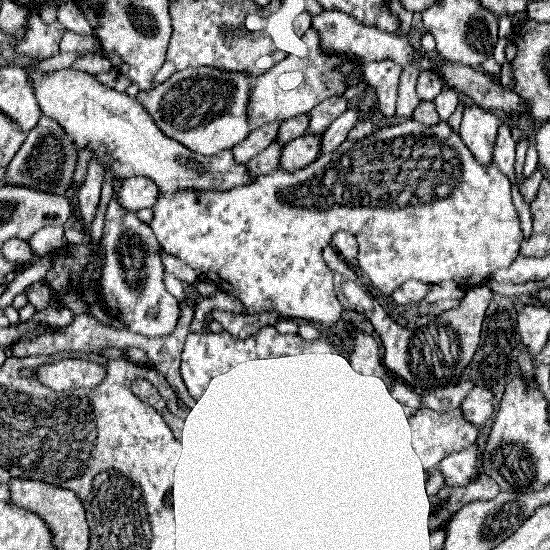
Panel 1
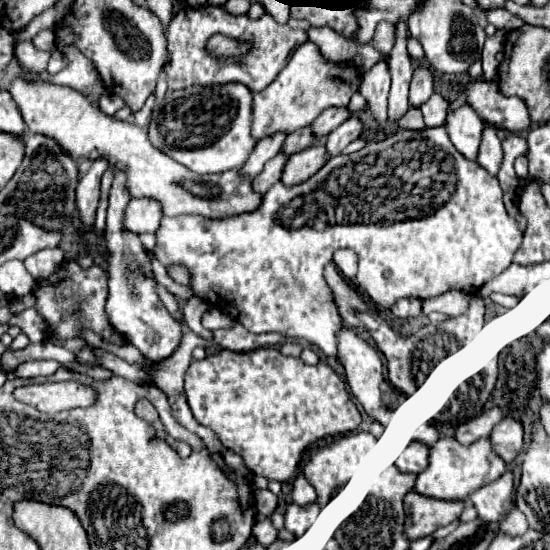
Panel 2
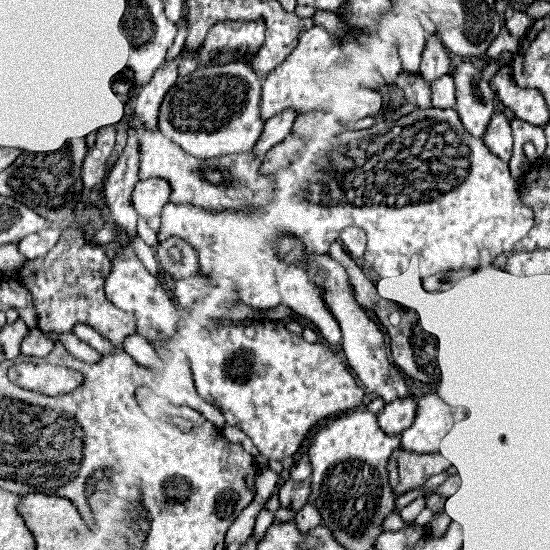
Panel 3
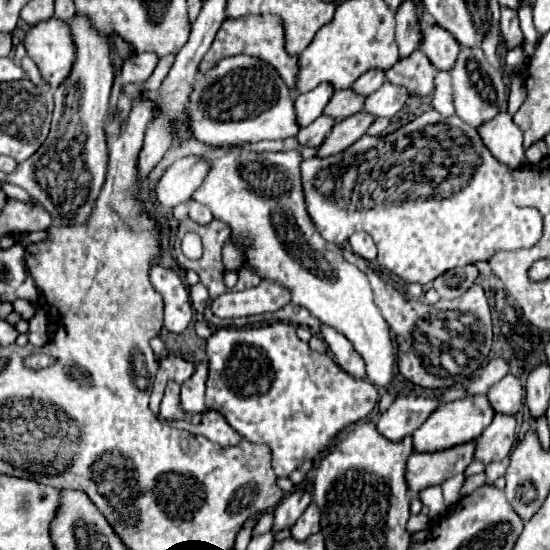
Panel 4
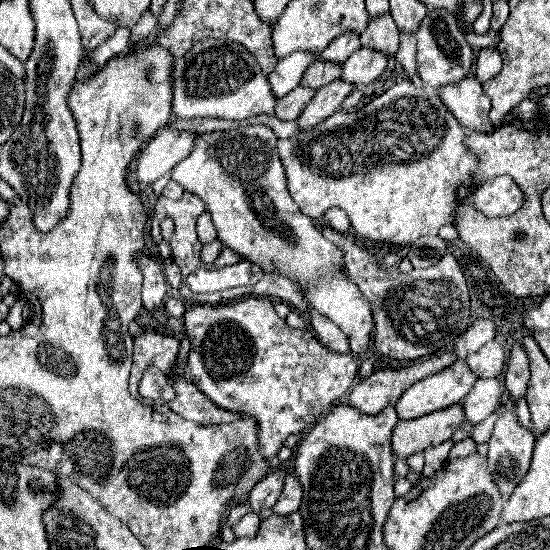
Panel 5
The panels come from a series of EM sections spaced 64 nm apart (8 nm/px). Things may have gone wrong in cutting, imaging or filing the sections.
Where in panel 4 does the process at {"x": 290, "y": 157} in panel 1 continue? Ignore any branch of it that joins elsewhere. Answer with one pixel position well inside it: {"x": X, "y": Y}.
{"x": 347, "y": 132}

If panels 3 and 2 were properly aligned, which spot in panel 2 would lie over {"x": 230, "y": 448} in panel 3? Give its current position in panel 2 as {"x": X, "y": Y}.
{"x": 229, "y": 472}

